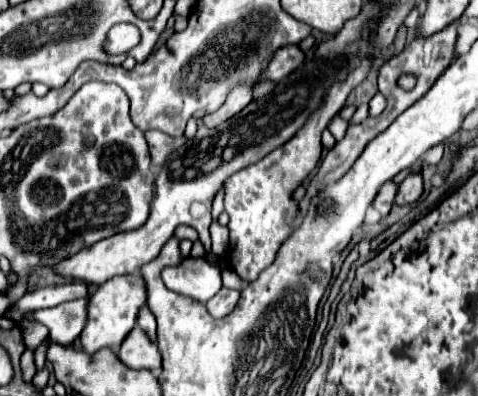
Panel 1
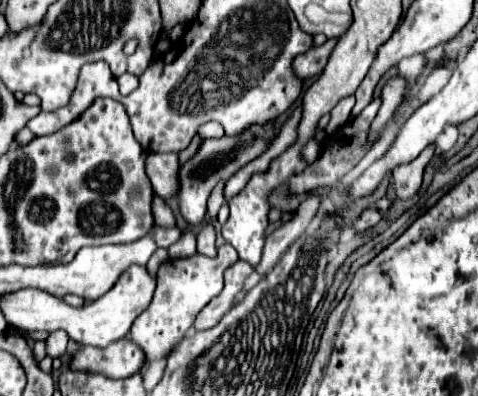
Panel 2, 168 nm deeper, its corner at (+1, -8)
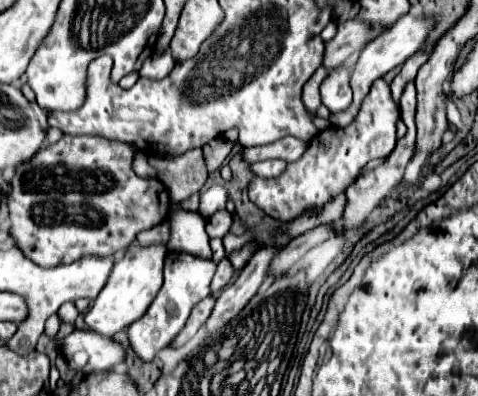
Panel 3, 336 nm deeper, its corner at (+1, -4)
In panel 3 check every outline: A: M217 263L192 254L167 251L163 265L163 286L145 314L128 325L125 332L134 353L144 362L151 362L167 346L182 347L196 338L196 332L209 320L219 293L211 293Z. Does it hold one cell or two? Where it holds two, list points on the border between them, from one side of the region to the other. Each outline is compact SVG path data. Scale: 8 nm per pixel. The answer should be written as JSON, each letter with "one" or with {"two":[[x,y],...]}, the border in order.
{"A":{"two":[[210,292],[191,310],[184,326],[170,342],[171,344]]}}

